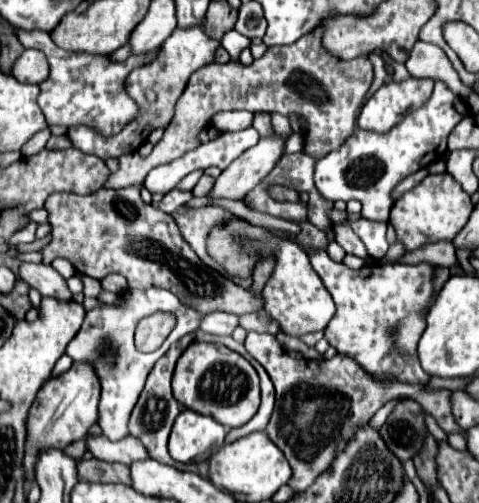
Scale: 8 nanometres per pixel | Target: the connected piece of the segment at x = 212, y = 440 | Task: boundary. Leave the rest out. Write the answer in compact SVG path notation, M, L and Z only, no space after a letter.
M182 410L172 426L168 450L176 462L188 464L198 456L222 448L224 436L226 428L214 418L192 410Z

